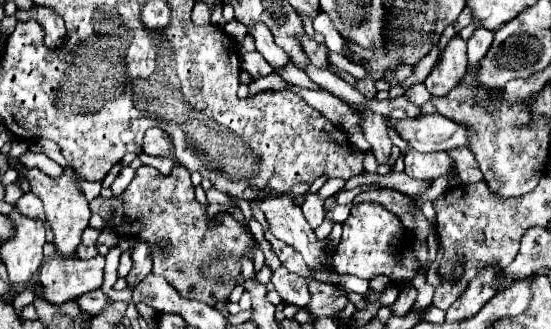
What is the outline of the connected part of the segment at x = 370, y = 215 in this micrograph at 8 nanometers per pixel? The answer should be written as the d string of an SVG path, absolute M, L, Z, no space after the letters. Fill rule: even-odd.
M362 202L352 206L348 220L342 224L342 238L332 258L332 272L352 274L364 280L372 280L378 274L384 274L392 284L410 282L420 270L420 262L412 250L412 238L400 226L400 220L388 212L384 206L374 202ZM394 238L400 238L396 242Z

